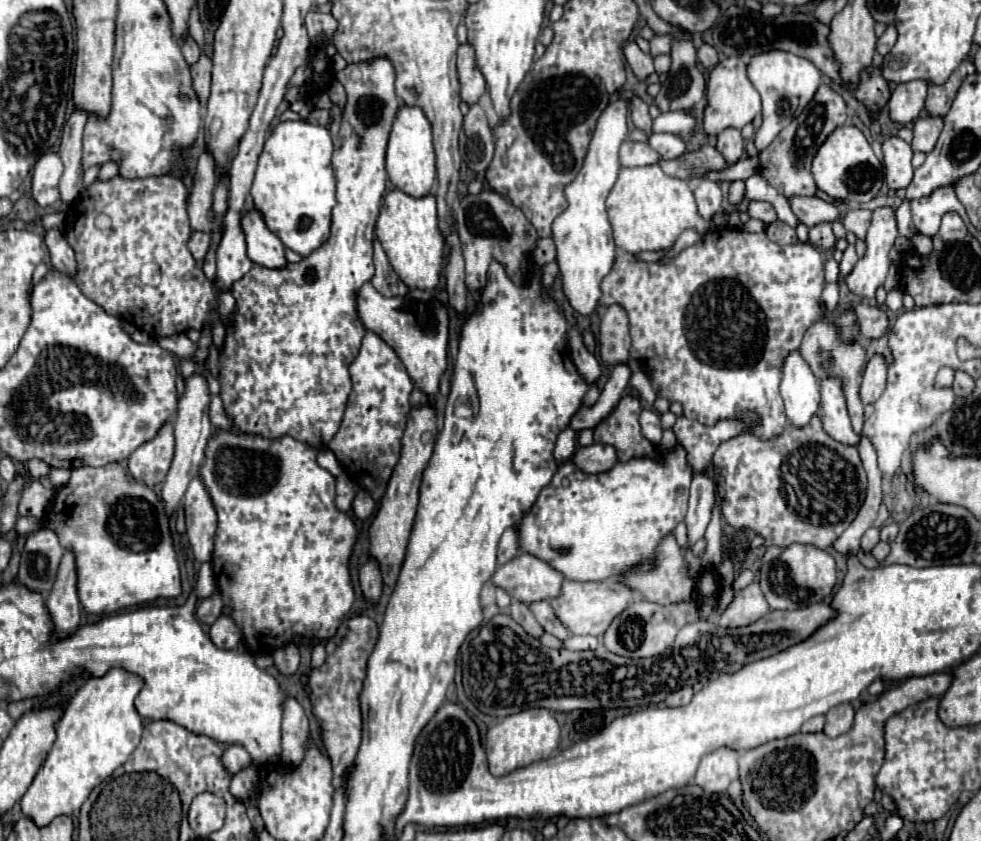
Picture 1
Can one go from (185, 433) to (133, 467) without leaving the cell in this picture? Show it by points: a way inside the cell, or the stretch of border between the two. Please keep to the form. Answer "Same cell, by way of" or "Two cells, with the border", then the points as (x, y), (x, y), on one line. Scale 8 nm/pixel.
Two cells, with the border (161, 485), (163, 483), (163, 479), (165, 479), (167, 473), (169, 472), (175, 452), (175, 430), (172, 422)

